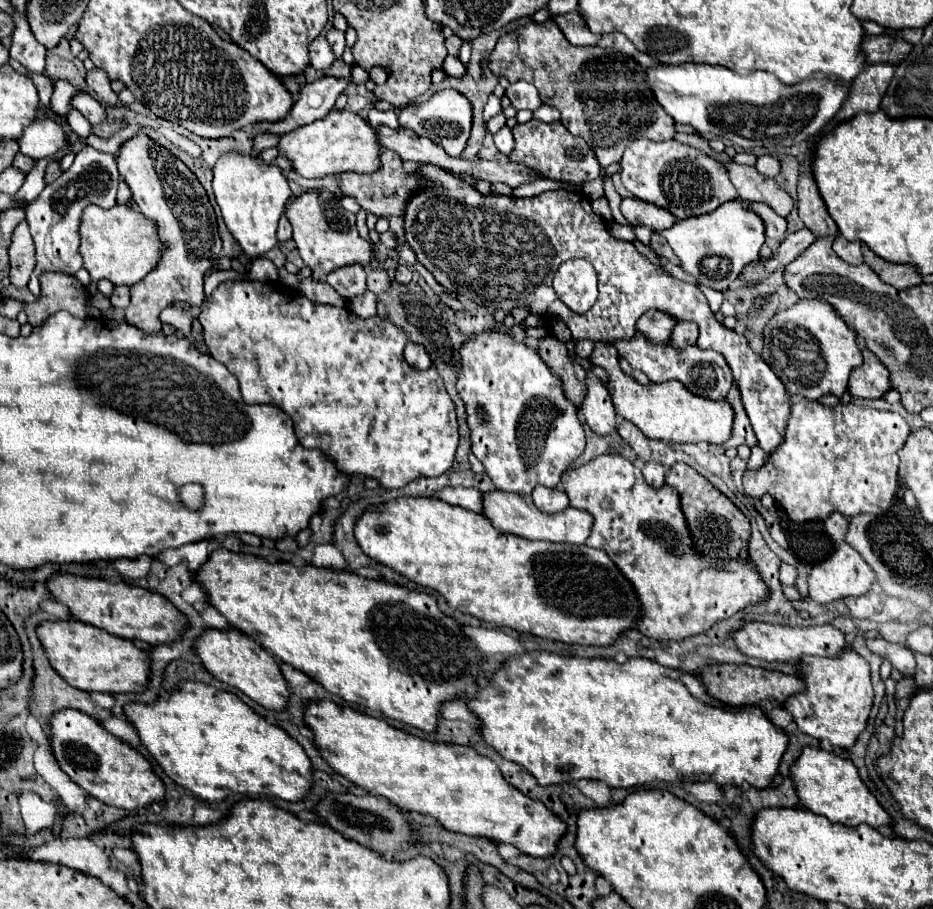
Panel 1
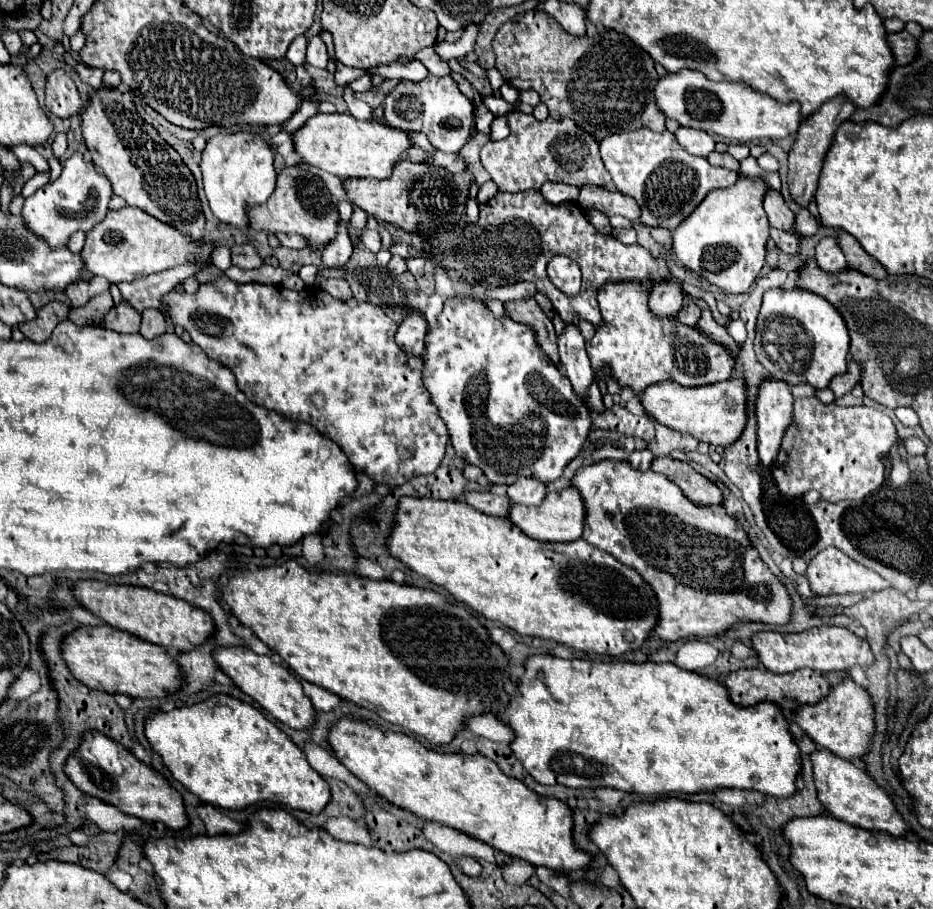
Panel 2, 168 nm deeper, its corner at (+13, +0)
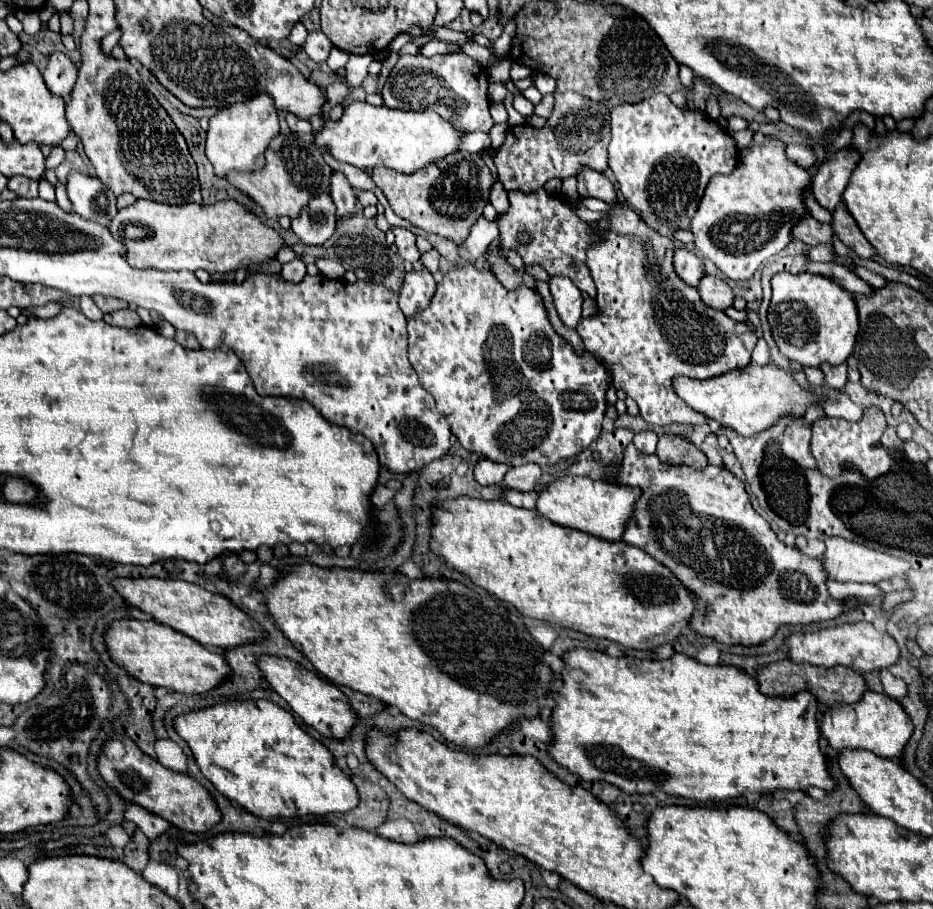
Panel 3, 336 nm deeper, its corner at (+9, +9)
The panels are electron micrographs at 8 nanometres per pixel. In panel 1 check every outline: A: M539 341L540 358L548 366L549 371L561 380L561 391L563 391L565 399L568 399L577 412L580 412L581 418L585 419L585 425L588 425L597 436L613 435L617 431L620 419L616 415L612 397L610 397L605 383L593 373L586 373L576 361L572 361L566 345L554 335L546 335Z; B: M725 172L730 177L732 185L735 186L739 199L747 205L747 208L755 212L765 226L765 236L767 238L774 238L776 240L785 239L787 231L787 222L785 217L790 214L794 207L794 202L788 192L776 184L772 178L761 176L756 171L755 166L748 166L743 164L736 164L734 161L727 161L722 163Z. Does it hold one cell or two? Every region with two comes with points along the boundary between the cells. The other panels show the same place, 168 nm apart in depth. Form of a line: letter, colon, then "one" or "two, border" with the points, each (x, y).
A: two, border (587, 373), (587, 392), (584, 396), (580, 412)
B: two, border (745, 203), (748, 201), (762, 201), (784, 217)

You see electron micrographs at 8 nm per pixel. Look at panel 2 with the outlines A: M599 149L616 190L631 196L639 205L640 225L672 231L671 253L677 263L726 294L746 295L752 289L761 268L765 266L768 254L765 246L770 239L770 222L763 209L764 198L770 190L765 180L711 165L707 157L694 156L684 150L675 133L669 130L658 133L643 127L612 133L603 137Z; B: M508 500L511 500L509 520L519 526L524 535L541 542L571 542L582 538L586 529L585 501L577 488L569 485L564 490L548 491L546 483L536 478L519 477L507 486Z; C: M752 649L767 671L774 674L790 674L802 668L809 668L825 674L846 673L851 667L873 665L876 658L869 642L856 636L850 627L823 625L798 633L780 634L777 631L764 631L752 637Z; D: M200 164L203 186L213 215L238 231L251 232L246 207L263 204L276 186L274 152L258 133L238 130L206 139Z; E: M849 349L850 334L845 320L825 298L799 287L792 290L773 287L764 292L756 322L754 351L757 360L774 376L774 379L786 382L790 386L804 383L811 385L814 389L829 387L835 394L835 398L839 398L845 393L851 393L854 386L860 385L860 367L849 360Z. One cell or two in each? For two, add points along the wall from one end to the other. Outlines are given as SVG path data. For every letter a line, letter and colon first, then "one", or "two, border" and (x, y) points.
A: two, border (739, 174), (729, 187), (709, 191), (673, 231)
B: two, border (547, 490), (542, 499), (535, 505), (512, 503)
C: one
D: one
E: two, border (849, 360), (846, 369), (842, 373), (835, 375), (828, 382), (829, 386)

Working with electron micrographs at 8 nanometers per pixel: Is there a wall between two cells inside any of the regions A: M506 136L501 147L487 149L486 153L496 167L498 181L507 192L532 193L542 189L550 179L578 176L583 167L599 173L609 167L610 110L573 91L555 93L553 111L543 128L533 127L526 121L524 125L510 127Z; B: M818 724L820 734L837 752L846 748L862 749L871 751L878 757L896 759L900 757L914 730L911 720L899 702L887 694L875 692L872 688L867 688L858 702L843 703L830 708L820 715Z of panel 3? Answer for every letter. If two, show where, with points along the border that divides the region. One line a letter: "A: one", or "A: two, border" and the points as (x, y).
A: one
B: one

